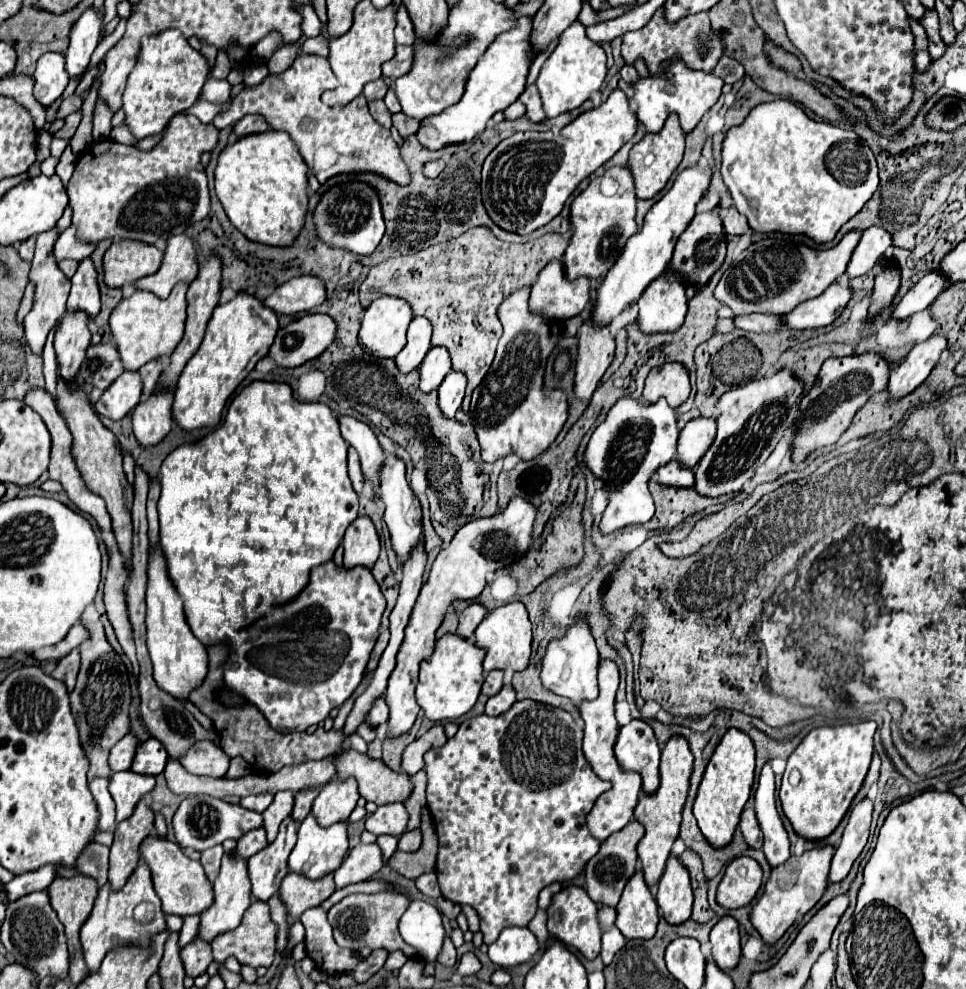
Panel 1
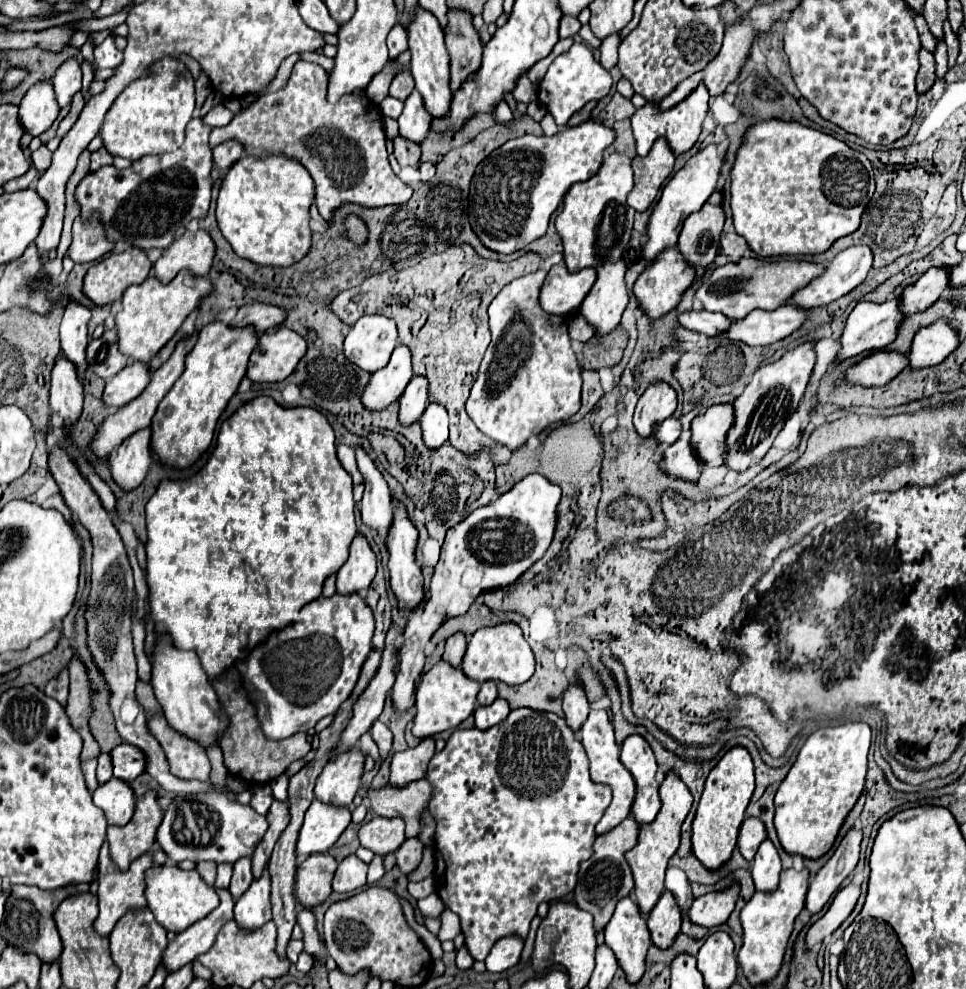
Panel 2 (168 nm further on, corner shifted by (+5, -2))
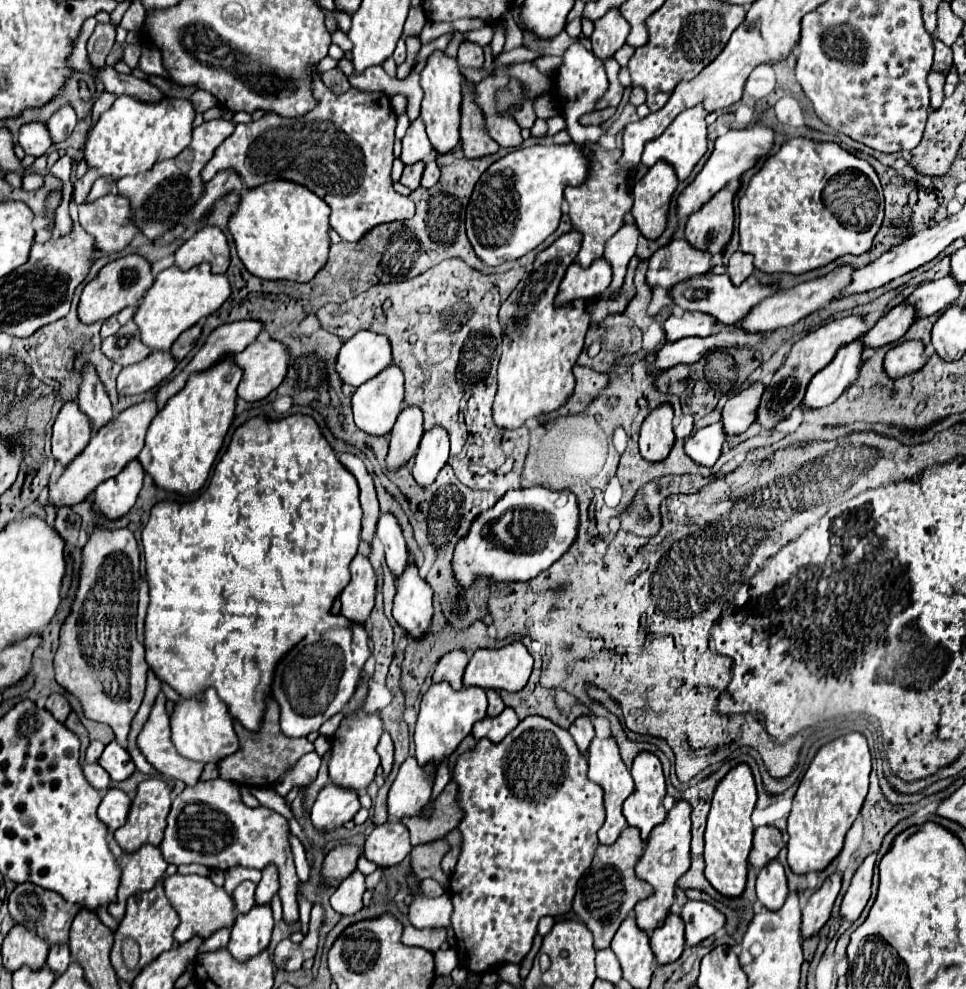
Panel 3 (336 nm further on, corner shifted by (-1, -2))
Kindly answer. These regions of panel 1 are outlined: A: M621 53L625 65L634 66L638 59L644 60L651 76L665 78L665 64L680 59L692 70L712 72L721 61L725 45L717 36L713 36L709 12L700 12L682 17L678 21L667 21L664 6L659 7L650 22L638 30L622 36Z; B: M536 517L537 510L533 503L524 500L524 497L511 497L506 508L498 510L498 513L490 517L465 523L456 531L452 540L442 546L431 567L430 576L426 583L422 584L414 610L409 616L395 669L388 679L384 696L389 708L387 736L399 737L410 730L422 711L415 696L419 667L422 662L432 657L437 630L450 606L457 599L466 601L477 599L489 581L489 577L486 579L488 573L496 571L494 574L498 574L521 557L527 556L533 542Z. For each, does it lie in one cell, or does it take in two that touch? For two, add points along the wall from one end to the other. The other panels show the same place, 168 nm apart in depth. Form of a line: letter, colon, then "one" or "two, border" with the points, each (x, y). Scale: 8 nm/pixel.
A: one
B: one

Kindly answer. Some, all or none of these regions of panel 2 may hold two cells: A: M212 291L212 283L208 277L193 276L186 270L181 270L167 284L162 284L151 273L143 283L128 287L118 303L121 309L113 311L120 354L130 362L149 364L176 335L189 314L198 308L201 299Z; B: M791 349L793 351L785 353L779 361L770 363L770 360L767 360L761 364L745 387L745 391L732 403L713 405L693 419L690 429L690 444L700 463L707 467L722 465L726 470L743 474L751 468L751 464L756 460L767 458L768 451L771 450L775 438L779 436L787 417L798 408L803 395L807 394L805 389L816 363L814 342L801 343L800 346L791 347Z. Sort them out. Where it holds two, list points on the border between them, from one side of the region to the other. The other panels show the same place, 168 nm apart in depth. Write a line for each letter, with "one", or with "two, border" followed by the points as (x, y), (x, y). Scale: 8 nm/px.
A: one
B: two, border (732, 403), (733, 418), (723, 442), (724, 449), (721, 452), (722, 464)

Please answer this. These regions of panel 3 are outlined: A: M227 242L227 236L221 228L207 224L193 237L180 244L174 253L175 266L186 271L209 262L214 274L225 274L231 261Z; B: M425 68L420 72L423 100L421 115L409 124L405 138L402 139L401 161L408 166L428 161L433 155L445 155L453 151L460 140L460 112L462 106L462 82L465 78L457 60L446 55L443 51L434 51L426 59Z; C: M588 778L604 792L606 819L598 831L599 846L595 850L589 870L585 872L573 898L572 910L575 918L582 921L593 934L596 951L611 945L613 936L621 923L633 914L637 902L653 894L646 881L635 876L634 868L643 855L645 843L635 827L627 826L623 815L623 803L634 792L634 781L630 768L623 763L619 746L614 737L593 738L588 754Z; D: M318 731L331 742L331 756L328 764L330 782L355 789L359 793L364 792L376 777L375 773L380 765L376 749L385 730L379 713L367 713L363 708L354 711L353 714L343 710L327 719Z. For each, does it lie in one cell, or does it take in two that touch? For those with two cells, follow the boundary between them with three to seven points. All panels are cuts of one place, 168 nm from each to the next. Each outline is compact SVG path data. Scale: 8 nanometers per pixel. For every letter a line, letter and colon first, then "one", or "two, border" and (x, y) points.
A: one
B: two, border (420, 117), (427, 136), (433, 154)
C: two, border (627, 826), (612, 843), (600, 844)
D: two, border (346, 712), (338, 725), (330, 738)

